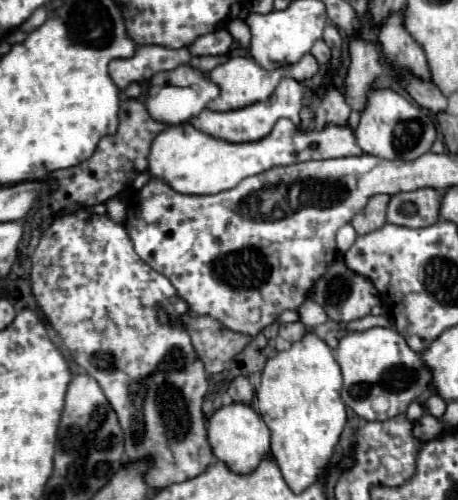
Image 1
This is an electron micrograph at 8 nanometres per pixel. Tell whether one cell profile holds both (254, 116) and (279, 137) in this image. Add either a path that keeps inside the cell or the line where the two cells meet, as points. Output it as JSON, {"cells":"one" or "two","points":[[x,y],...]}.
{"cells":"two","points":[[243,143],[263,139],[265,135],[271,132],[271,129],[273,129],[280,118],[290,119],[296,126],[300,126],[300,119]]}

